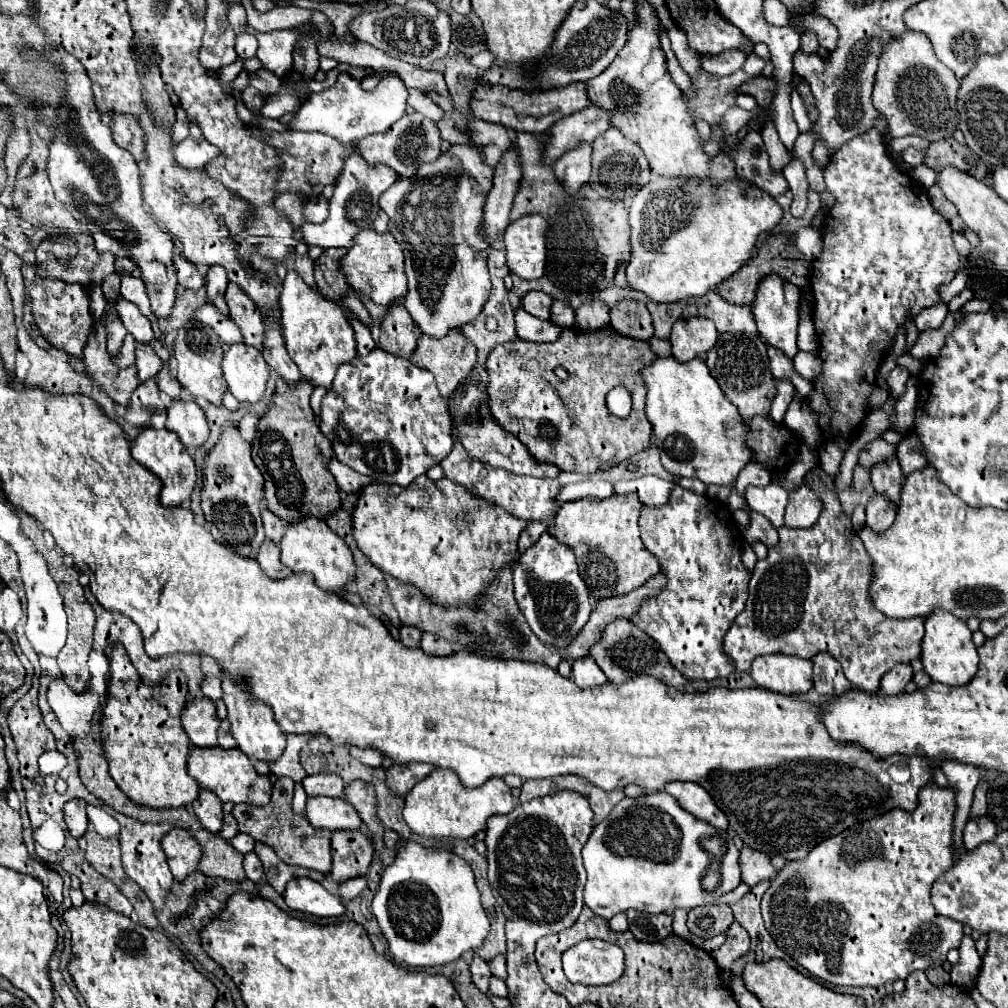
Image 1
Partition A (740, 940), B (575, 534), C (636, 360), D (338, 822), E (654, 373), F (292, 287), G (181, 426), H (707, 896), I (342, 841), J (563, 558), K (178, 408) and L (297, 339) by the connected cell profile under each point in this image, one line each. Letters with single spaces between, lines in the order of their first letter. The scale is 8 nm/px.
A
B
C
D
E
F L
G K
H
I
J

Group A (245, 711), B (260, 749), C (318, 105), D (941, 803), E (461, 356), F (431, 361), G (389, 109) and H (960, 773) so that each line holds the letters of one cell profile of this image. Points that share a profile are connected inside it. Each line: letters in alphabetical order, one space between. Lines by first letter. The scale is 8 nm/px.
A B
C G
D
E F
H

